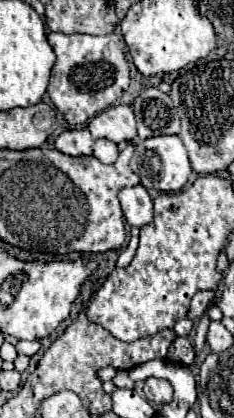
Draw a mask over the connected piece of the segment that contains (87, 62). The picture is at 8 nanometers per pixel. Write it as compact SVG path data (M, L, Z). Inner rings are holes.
M50 32L48 44L56 52L56 64L52 68L52 80L48 82L48 94L72 128L82 128L98 112L120 102L124 90L130 84L130 66L124 52L124 40L116 32L104 36L66 36L60 32Z

